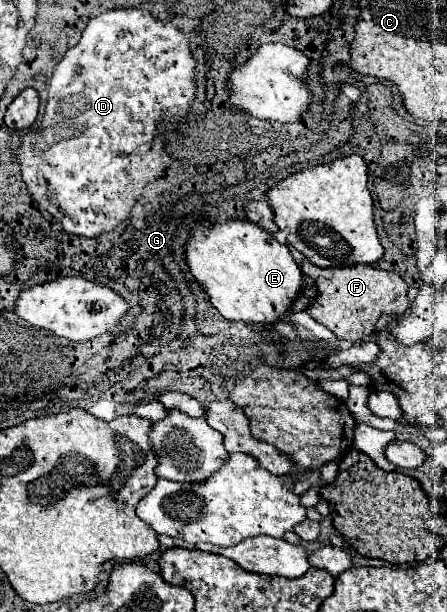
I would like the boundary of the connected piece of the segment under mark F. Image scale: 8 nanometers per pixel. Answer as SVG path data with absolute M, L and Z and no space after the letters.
M307 259L301 263L303 275L309 275L319 289L319 297L307 309L307 313L327 329L331 329L337 339L349 341L351 345L363 343L377 333L377 321L381 315L391 315L395 321L403 319L411 311L409 285L399 273L383 271L371 265L355 267L327 267L321 269Z

